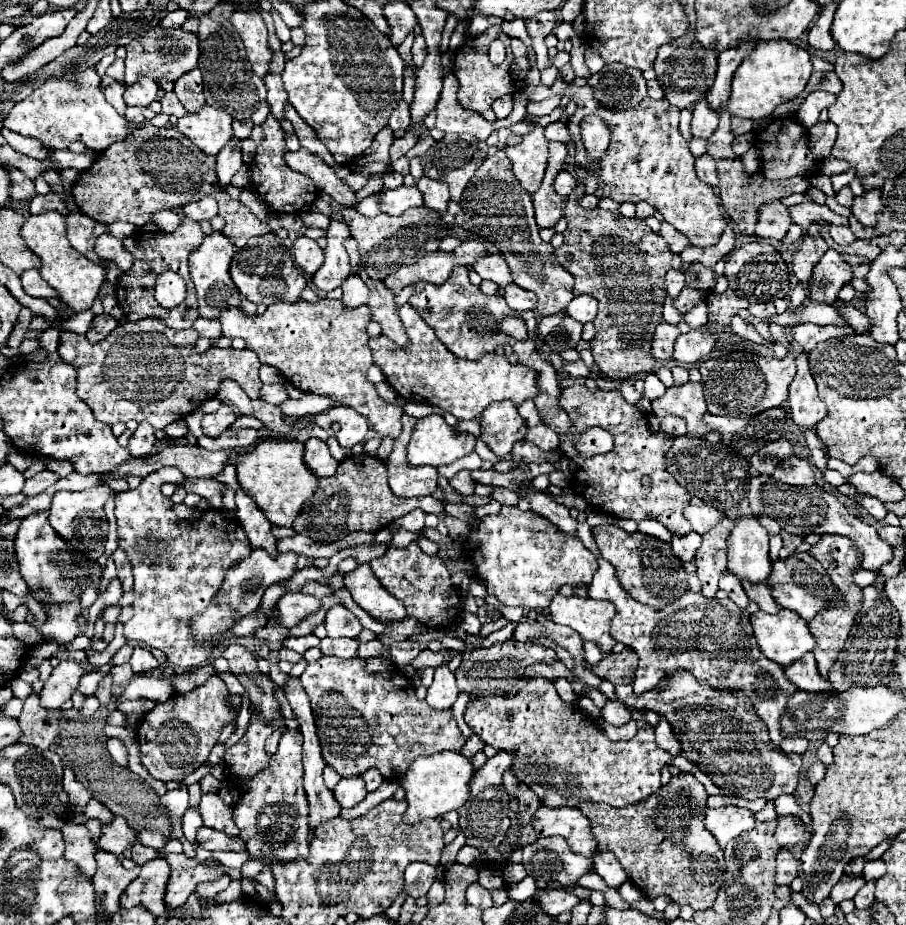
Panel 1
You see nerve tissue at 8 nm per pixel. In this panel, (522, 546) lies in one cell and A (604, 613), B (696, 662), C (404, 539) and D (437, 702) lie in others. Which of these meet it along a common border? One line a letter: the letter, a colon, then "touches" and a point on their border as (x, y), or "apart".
A: touches (551, 598)
B: touches (594, 571)
C: apart
D: apart

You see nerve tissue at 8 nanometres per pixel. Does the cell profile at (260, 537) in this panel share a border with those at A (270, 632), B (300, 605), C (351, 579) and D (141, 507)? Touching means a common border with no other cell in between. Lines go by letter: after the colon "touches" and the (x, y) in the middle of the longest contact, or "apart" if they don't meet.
A: apart
B: apart
C: apart
D: touches (245, 534)

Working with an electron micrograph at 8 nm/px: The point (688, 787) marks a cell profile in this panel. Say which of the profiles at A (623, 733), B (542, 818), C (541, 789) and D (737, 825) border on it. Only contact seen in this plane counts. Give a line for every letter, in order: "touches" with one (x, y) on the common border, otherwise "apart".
A: apart
B: touches (590, 827)
C: touches (617, 807)
D: touches (710, 831)

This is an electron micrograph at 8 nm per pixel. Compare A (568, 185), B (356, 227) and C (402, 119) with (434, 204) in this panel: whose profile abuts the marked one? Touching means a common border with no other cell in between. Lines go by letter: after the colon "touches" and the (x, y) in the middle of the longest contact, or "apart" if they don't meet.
A: apart
B: touches (436, 211)
C: apart

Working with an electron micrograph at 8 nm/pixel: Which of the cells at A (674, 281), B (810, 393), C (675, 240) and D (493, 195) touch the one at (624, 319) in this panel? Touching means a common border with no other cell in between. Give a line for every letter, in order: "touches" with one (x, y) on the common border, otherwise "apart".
A: touches (663, 283)
B: apart
C: touches (666, 242)
D: touches (566, 270)

